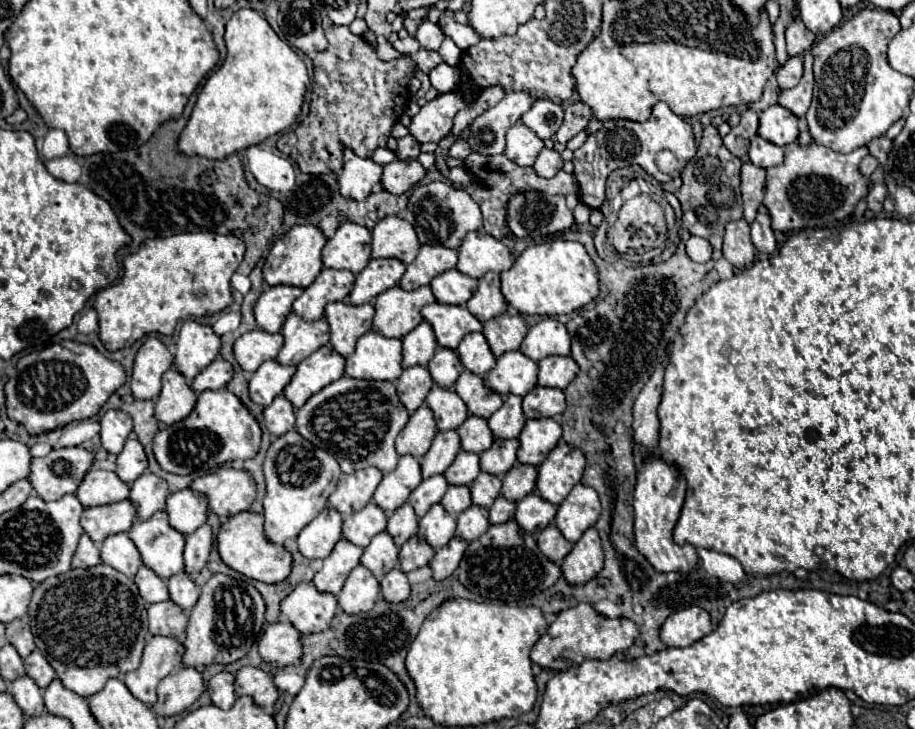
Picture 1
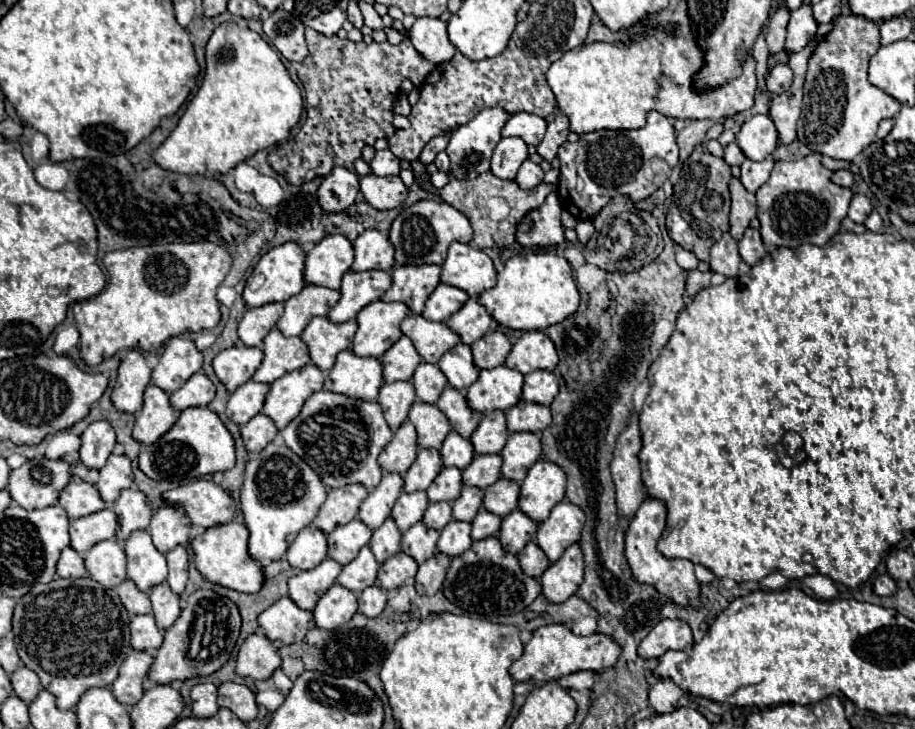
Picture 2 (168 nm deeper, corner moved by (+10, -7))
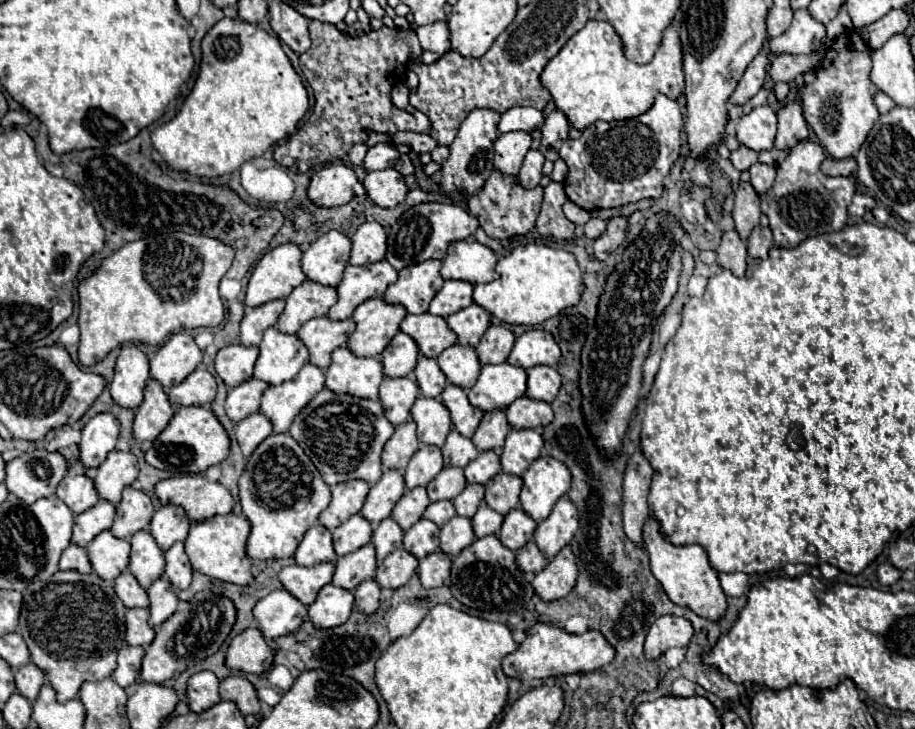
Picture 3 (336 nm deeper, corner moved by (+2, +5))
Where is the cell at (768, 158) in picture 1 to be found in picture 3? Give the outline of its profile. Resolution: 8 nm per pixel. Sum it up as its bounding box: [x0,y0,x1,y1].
[751,163,775,197]

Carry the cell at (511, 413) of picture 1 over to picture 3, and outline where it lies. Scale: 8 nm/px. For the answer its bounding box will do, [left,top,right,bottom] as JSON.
[473,411,511,451]

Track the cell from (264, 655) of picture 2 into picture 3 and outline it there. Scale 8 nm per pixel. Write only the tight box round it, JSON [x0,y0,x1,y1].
[225,627,275,675]

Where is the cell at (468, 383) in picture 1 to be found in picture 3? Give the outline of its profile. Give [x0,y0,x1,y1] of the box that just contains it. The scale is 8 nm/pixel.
[441,385,483,437]

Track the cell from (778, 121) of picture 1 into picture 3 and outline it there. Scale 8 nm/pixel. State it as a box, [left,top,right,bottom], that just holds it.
[737,105,777,153]

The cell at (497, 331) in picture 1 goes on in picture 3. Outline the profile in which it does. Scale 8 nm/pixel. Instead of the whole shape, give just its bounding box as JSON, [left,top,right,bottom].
[475,325,513,365]

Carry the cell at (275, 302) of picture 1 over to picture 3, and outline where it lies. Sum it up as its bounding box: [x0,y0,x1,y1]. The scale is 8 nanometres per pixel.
[239,299,285,347]

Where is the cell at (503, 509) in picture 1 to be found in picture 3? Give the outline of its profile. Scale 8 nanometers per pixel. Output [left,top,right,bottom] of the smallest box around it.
[471,503,503,537]

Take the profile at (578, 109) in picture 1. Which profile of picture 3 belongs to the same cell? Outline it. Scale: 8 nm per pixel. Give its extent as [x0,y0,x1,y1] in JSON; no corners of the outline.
[539,109,571,161]

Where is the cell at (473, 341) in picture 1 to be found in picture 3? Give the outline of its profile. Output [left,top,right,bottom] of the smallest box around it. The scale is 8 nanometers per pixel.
[437,345,481,389]

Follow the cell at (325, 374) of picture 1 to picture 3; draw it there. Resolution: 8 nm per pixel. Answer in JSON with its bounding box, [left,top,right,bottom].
[261,363,325,433]

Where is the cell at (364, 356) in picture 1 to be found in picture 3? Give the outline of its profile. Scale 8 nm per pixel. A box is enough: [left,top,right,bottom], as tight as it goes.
[325,347,383,399]

